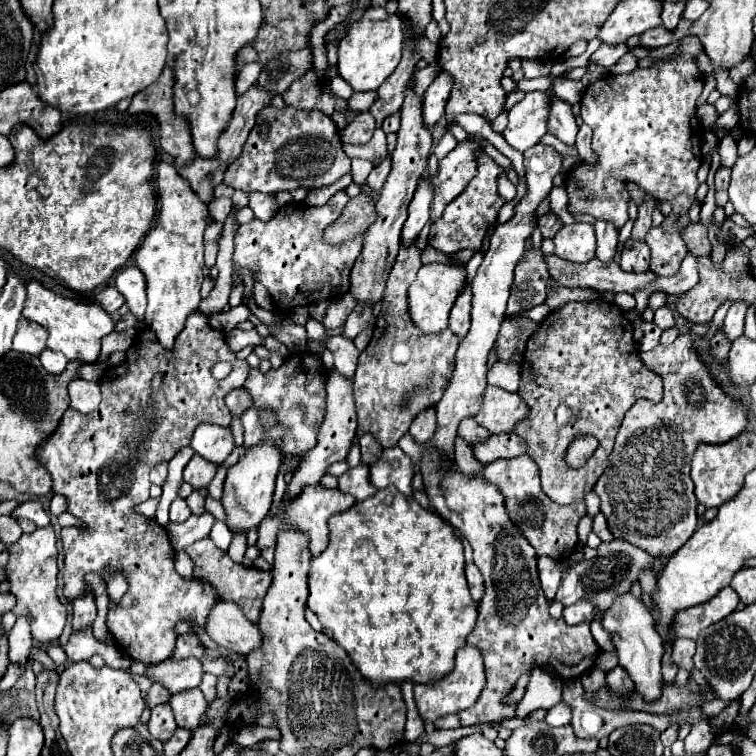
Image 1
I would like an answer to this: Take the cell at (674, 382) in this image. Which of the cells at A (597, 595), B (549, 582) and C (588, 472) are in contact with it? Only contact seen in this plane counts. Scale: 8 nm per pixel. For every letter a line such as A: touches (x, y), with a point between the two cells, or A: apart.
A: touches (640, 548)
B: apart
C: touches (630, 407)

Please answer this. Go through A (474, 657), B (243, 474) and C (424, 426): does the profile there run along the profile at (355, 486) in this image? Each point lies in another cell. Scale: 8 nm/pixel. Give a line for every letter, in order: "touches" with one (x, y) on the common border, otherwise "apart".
A: apart
B: apart
C: apart

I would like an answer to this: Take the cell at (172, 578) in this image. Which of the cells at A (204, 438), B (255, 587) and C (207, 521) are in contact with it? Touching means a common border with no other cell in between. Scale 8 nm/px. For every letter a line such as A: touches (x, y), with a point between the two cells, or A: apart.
A: touches (205, 423)
B: touches (209, 584)
C: touches (169, 540)

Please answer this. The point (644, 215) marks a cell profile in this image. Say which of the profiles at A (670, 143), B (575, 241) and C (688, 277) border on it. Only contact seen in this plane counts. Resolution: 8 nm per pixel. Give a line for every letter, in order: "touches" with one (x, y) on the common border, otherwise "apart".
A: touches (652, 196)
B: apart
C: apart

